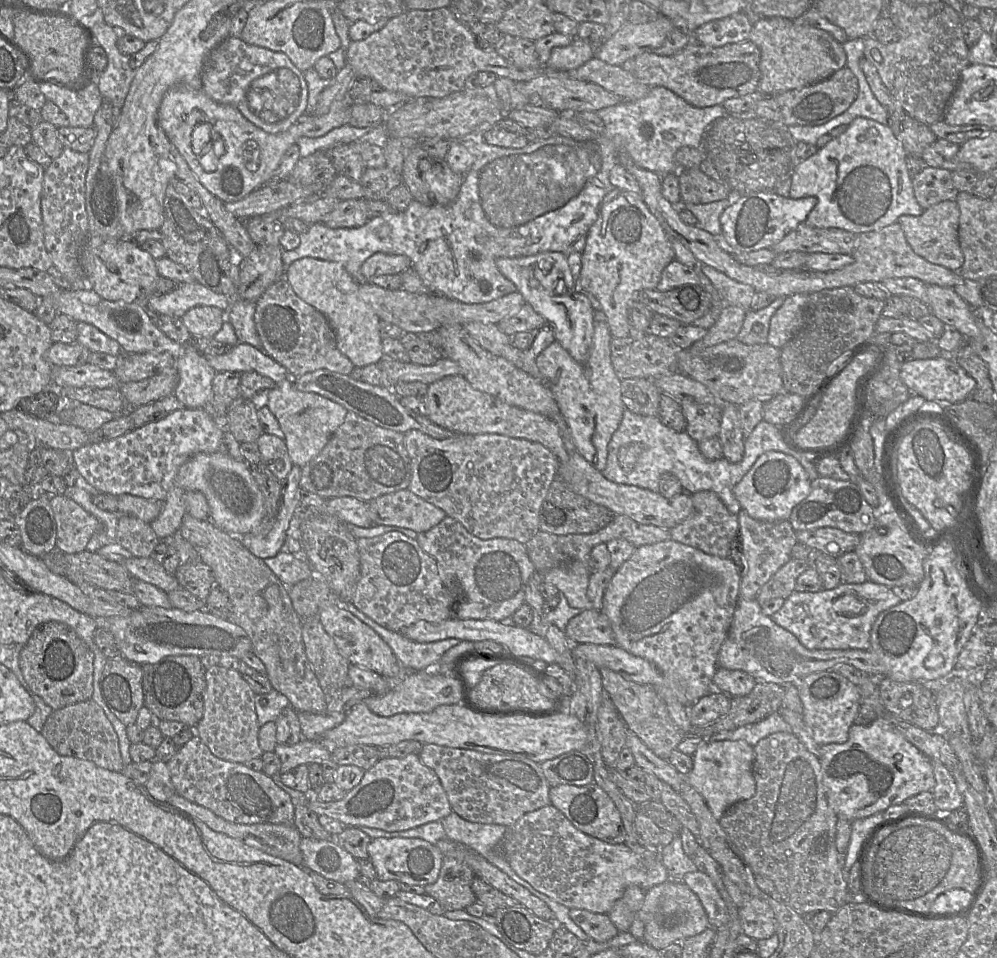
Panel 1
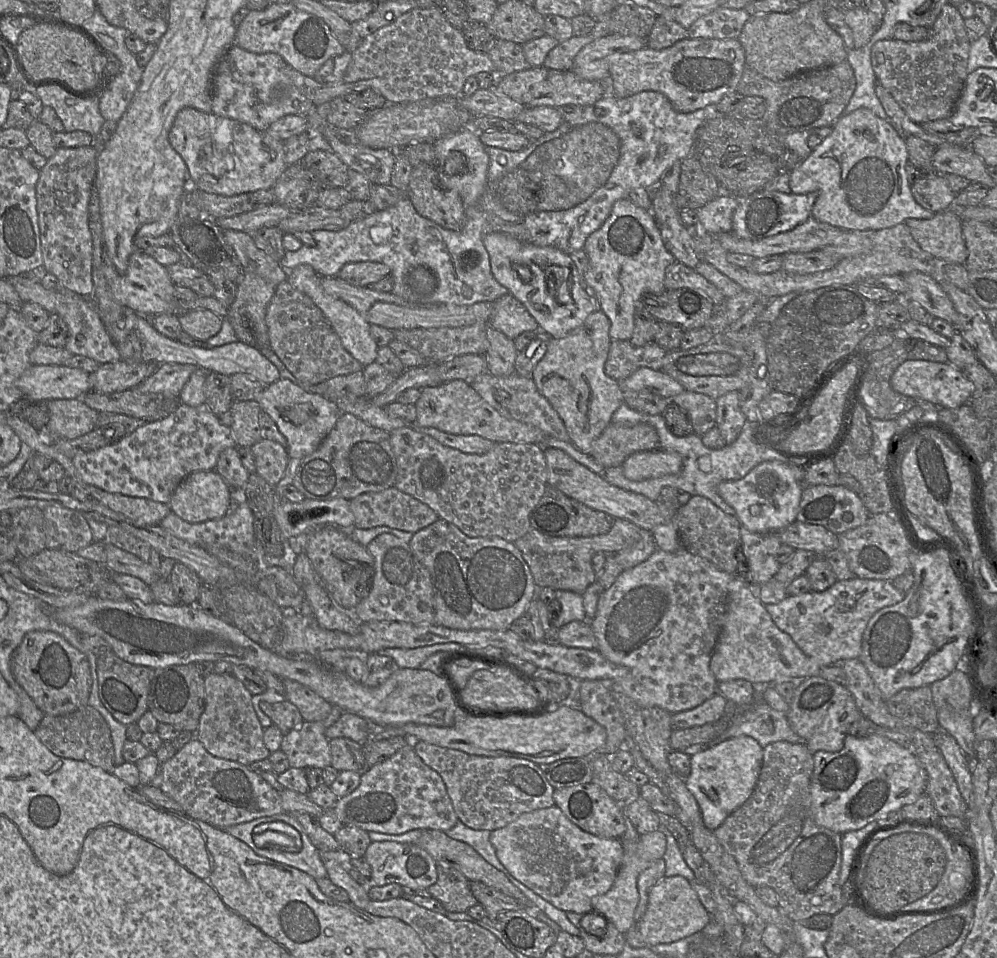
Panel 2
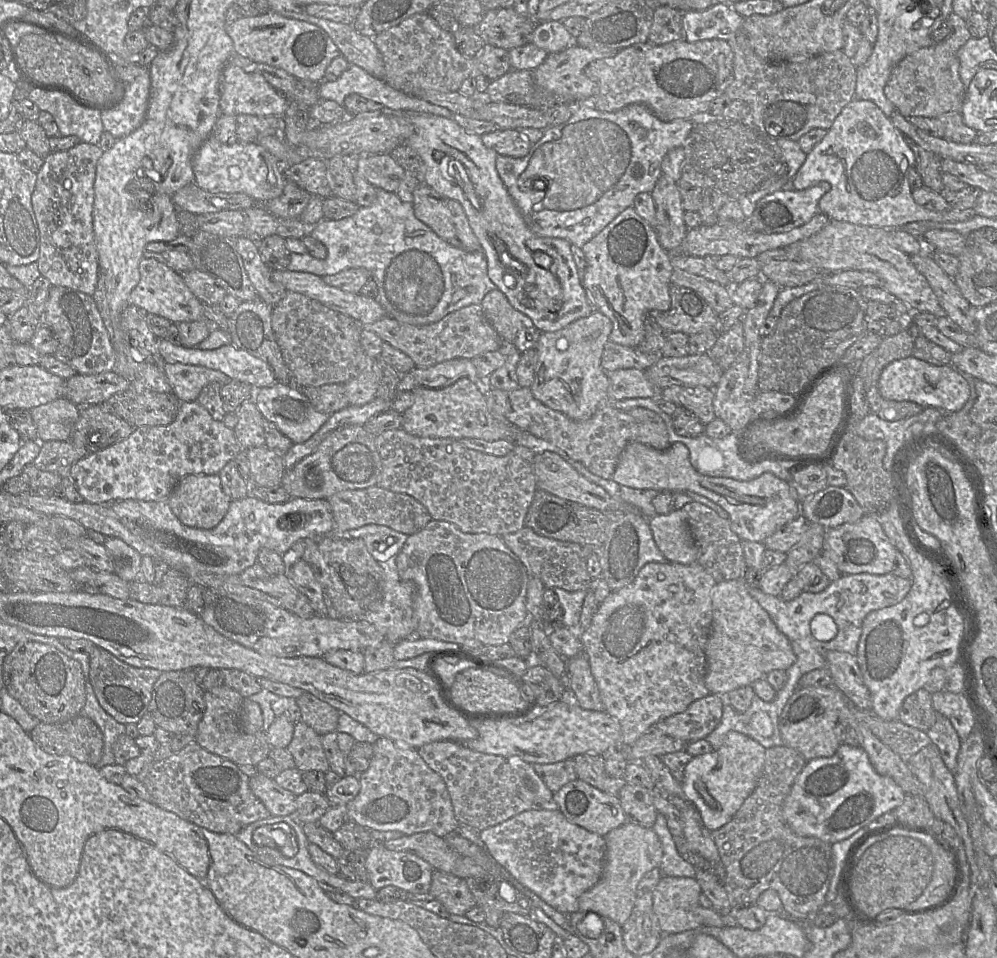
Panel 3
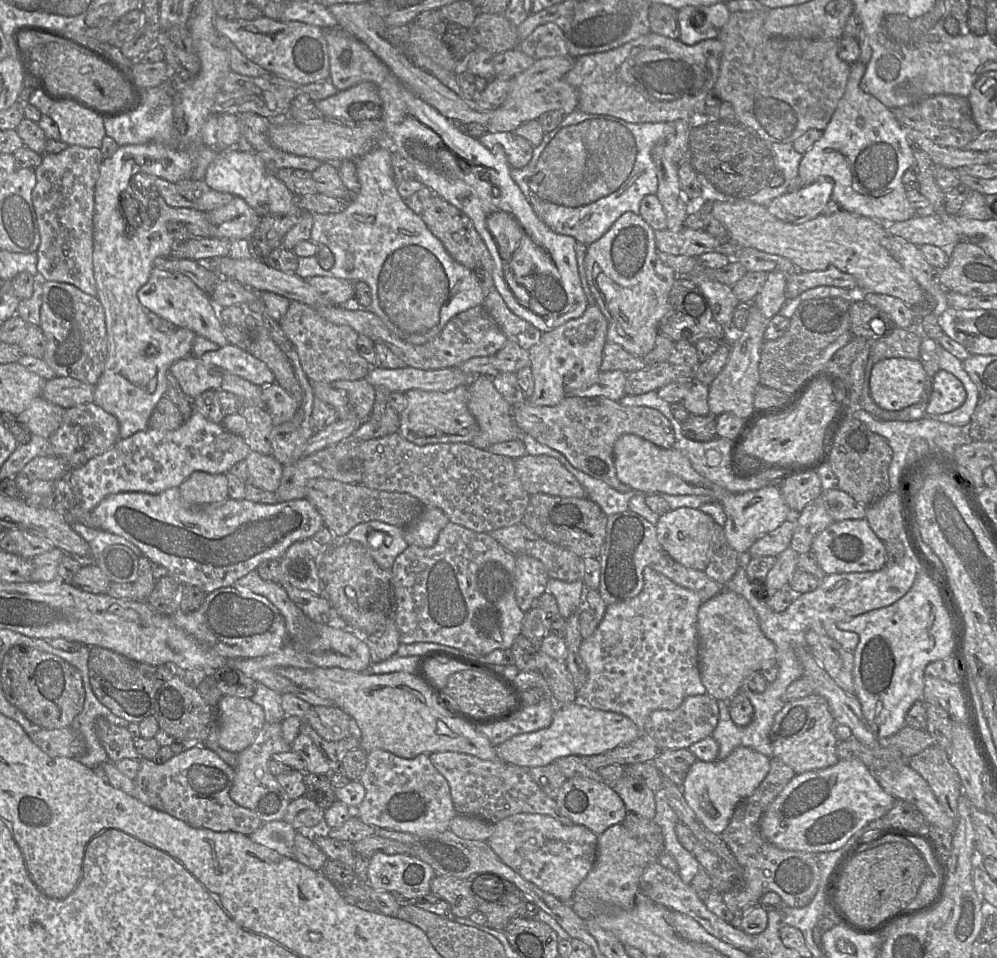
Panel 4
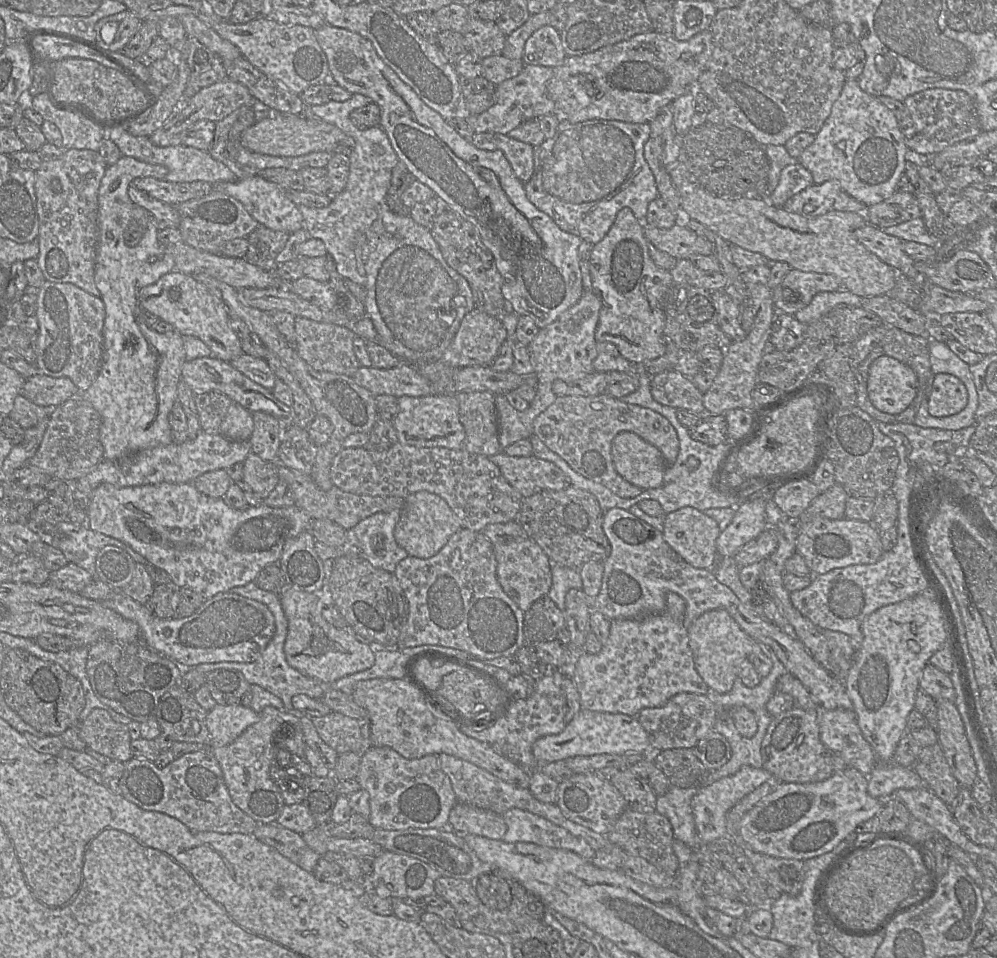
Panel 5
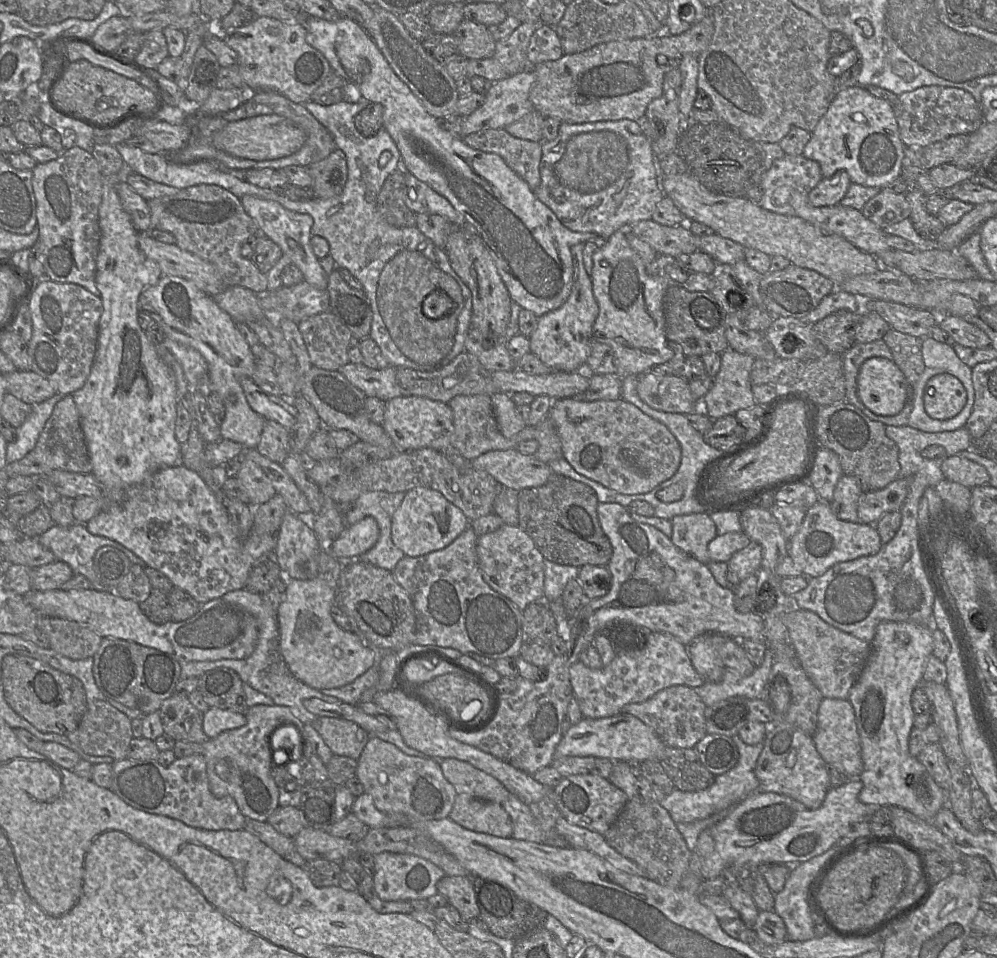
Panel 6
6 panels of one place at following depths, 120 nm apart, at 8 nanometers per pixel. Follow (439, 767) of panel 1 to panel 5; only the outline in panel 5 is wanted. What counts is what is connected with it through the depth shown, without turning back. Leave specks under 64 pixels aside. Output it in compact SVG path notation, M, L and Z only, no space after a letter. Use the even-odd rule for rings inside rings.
M449 754L437 755L441 770L449 777L457 802L474 805L503 815L511 808L520 808L541 816L554 824L563 827L571 834L582 837L595 850L600 850L610 842L607 836L594 832L576 822L567 819L556 803L544 803L536 799L529 788L510 784L475 764Z

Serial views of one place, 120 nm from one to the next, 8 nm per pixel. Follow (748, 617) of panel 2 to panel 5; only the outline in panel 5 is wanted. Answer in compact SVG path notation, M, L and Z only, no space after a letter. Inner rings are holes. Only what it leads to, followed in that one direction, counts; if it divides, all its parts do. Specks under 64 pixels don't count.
M724 609L703 613L688 629L689 646L698 674L711 690L728 693L739 677L740 665L753 651L755 642Z

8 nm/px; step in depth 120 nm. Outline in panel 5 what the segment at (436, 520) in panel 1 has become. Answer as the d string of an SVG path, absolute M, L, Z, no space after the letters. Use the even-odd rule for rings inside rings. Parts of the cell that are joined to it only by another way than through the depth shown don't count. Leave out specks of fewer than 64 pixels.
M277 465L279 480L284 480L290 487L294 505L304 510L311 519L328 519L340 525L345 530L353 528L361 520L378 512L389 512L393 509L402 509L404 499L395 496L369 496L345 492L337 486L329 490L321 490L309 475L290 469L284 465Z

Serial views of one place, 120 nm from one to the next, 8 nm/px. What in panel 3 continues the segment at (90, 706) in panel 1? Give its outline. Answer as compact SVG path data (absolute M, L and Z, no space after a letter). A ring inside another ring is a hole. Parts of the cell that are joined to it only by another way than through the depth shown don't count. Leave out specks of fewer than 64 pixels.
M83 715L61 723L40 722L29 735L50 754L70 755L90 765L96 765L103 755L103 734L92 719Z

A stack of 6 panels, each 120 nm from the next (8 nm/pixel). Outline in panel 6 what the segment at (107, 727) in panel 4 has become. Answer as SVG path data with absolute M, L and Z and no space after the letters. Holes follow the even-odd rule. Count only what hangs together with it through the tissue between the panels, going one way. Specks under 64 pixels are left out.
M106 701L87 702L87 710L78 727L67 735L68 739L78 745L86 754L93 756L109 756L114 761L127 757L127 749L133 738L131 720L124 713Z

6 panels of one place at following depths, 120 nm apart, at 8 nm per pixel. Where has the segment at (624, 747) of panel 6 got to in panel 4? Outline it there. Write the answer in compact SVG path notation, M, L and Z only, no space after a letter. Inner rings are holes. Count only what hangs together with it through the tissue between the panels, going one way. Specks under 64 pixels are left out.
M578 700L558 705L549 727L522 733L495 746L498 758L523 768L545 766L569 755L591 756L626 745L641 735L636 724L627 716L611 711L594 709Z

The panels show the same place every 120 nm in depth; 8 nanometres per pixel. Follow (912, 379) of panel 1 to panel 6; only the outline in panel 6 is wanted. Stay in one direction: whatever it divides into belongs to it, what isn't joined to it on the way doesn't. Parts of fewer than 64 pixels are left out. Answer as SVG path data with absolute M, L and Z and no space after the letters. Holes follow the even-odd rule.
M872 357L860 367L858 396L863 404L880 416L895 416L905 406L907 382L893 360ZM949 373L932 377L924 388L924 409L933 419L954 418L964 409L967 399L967 392L962 382Z

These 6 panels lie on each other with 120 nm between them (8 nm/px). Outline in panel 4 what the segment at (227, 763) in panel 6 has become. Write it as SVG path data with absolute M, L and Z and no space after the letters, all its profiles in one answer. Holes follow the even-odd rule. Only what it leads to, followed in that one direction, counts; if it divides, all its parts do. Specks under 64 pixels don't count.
M265 722L252 744L237 753L238 761L234 768L235 777L230 789L230 797L240 806L256 812L263 823L283 820L286 809L291 801L267 766L273 754L291 750L291 744L283 739L281 723L269 724Z

